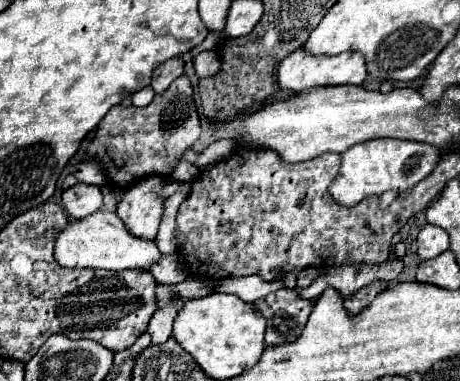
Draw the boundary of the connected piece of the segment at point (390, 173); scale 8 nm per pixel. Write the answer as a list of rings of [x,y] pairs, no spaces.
[[[375,140],[361,142],[359,146],[351,146],[351,150],[341,154],[343,162],[337,178],[329,186],[331,196],[343,206],[355,206],[365,196],[383,194],[387,190],[403,192],[413,188],[417,182],[425,180],[437,166],[441,152],[435,146],[407,142],[407,140]]]

